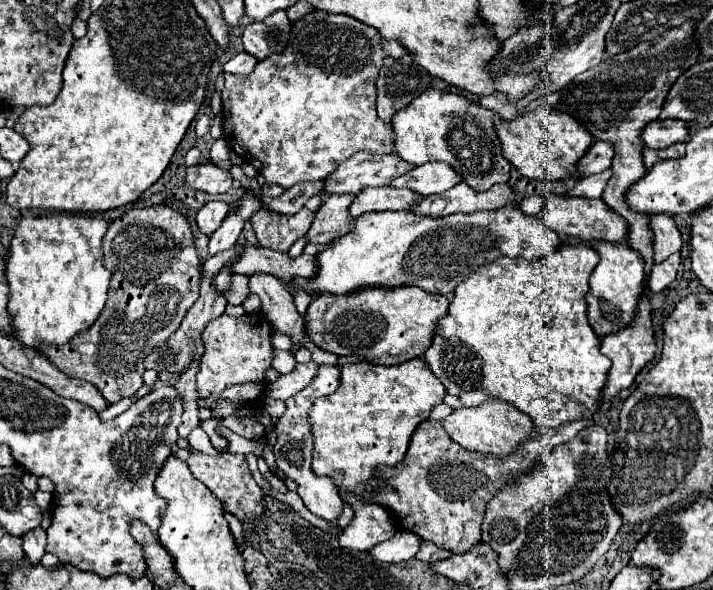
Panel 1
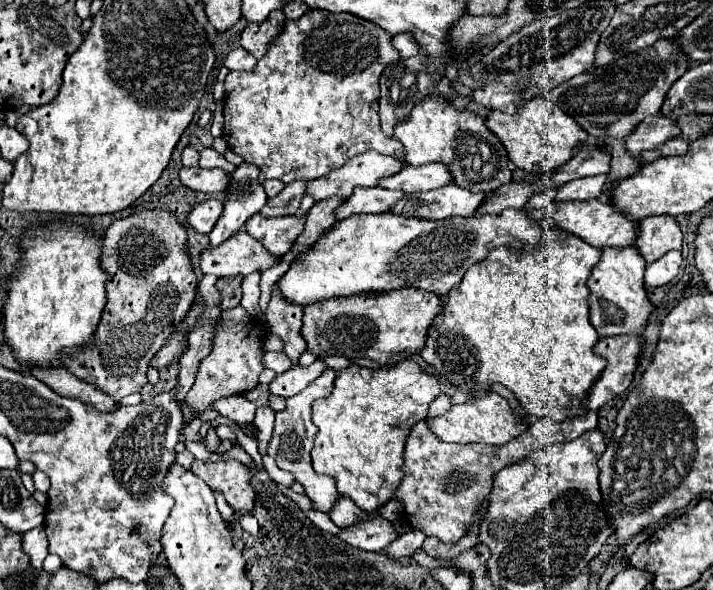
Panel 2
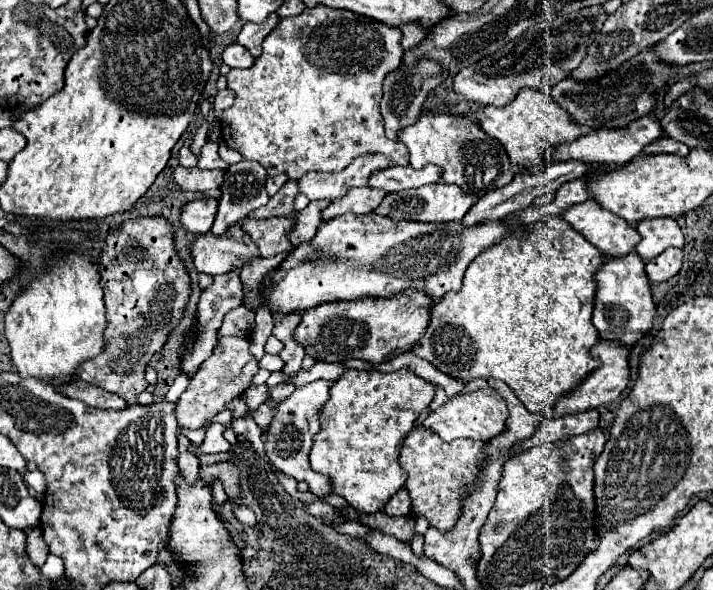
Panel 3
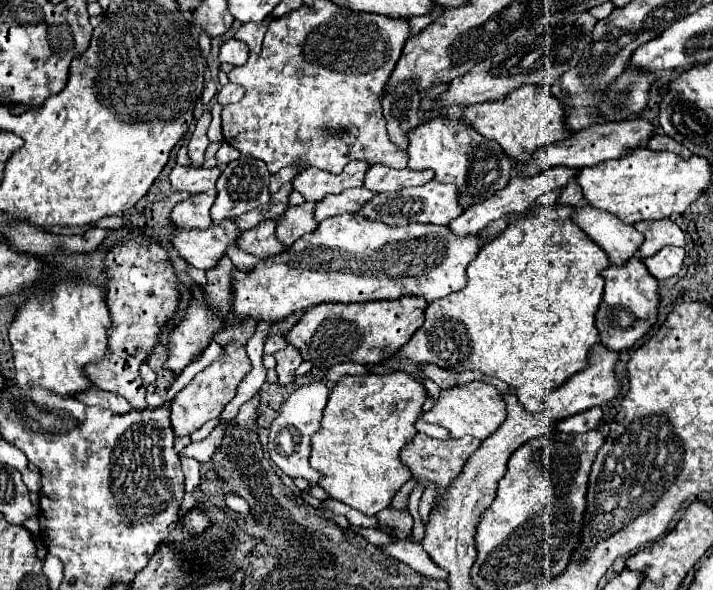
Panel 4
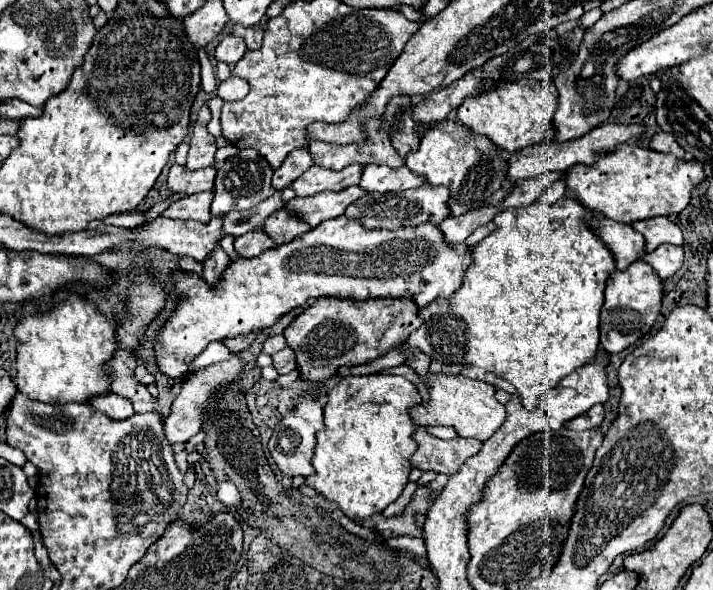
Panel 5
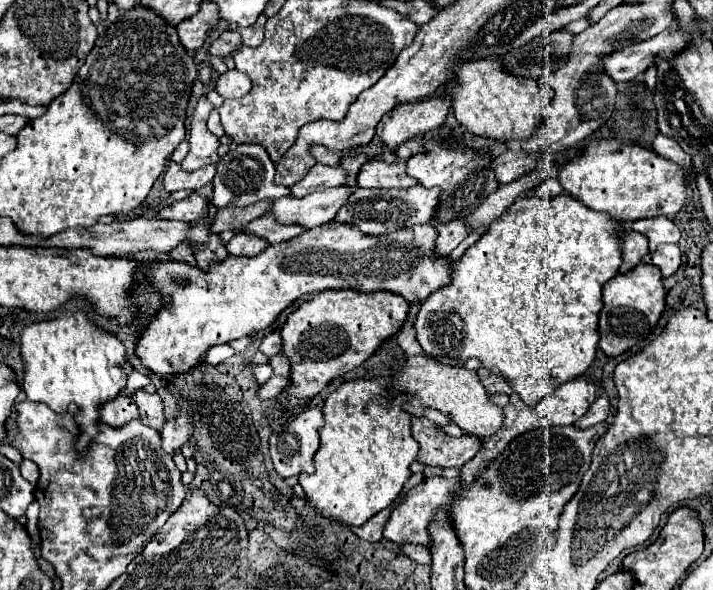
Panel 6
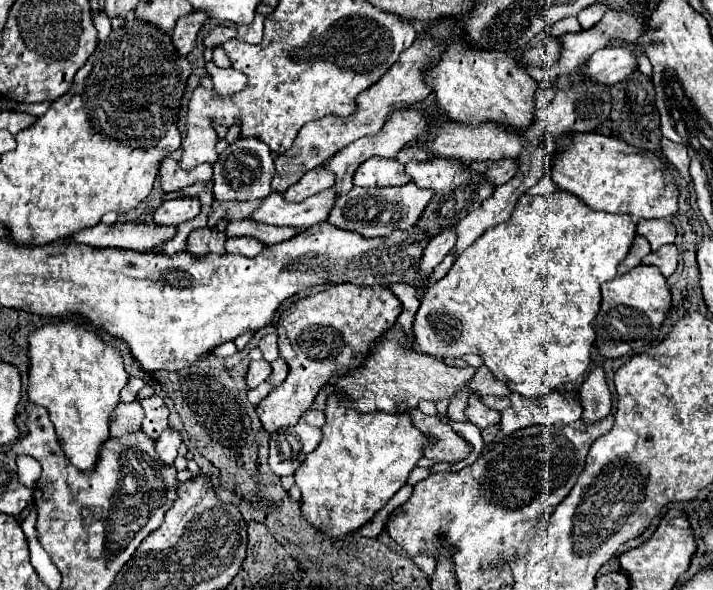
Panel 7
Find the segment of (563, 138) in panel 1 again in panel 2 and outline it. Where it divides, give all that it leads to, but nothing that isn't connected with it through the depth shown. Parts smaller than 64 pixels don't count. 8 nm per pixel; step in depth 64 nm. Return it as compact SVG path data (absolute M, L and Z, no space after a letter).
M534 96L534 100L522 100L514 114L490 110L486 116L486 126L502 140L508 158L518 168L538 176L552 174L558 166L572 158L574 146L588 138L588 134L580 128L580 124L576 124L576 120L572 120L572 116L556 108L556 104L552 104L544 96Z

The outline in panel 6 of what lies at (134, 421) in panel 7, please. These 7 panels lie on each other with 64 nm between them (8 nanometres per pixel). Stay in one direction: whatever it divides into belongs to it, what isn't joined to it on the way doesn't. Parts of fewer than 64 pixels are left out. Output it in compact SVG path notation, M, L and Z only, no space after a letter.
M118 396L116 400L110 400L108 404L104 404L104 408L100 410L100 418L106 424L110 424L112 428L122 428L130 420L140 418L140 412L138 412L138 406L132 398Z

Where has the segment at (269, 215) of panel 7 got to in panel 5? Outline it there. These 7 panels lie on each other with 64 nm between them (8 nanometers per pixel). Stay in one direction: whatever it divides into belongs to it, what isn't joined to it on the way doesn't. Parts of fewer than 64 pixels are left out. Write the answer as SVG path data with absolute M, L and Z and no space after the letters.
M350 186L344 188L344 192L320 192L320 196L294 198L290 202L284 202L284 210L300 220L306 220L308 226L316 228L324 220L342 216L346 206L364 194L366 192L360 186Z

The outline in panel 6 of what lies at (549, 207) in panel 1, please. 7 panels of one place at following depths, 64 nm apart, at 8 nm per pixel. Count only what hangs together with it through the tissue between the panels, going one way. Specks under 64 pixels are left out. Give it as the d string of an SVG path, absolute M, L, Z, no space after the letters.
M628 230L626 236L624 236L624 242L622 242L622 266L620 266L620 274L632 270L634 266L638 266L642 262L642 256L648 254L648 240L634 232L634 230Z

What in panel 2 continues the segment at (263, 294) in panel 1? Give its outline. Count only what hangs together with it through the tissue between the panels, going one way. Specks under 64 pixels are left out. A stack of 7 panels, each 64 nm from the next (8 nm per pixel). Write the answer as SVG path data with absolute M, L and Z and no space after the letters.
M274 286L266 318L270 324L270 332L284 342L284 354L292 360L292 366L296 366L302 352L306 350L306 344L300 338L302 308L292 306L284 298L280 298L280 290L278 286Z

